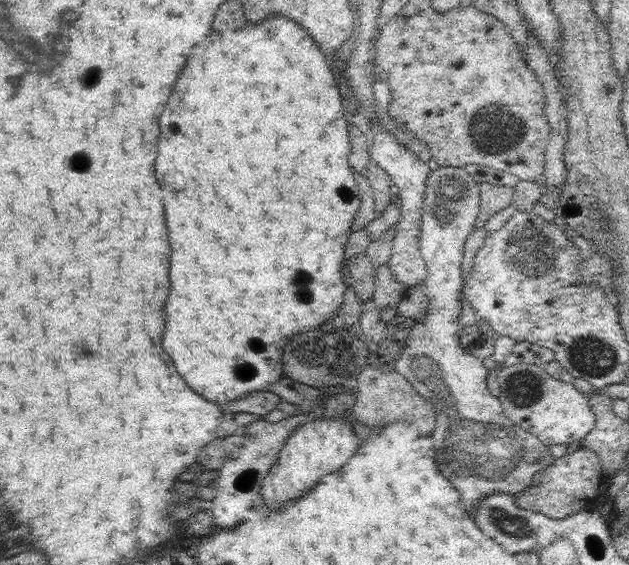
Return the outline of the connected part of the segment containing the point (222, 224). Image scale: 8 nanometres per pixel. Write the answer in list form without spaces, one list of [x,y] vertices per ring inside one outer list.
[[[285,16],[270,17],[264,20],[262,23],[249,23],[244,28],[234,28],[234,32],[226,32],[226,34],[214,34],[212,32],[212,38],[208,38],[204,42],[204,46],[196,46],[190,54],[190,60],[186,60],[186,66],[182,70],[182,74],[178,76],[178,82],[160,114],[160,144],[158,144],[158,158],[156,158],[156,178],[158,178],[158,184],[162,186],[162,202],[164,202],[164,208],[166,208],[166,224],[168,224],[168,232],[170,232],[170,244],[172,244],[172,256],[170,256],[170,298],[164,306],[166,310],[166,332],[164,332],[164,350],[166,354],[170,354],[170,358],[174,360],[176,364],[176,370],[180,372],[180,376],[188,382],[188,386],[206,397],[207,400],[218,404],[221,408],[224,408],[227,402],[235,400],[235,398],[241,398],[245,396],[247,392],[251,390],[262,390],[269,391],[270,384],[276,384],[283,374],[283,352],[278,352],[284,348],[286,340],[290,336],[299,334],[299,332],[308,332],[312,328],[318,328],[320,324],[324,324],[326,320],[337,316],[336,312],[339,312],[339,308],[343,305],[344,295],[348,289],[347,284],[343,279],[343,260],[345,259],[345,246],[349,239],[349,234],[352,232],[352,224],[354,219],[357,217],[357,210],[361,205],[360,191],[357,181],[354,179],[352,167],[350,166],[350,154],[352,142],[350,139],[350,124],[344,117],[342,109],[342,97],[338,87],[334,85],[334,70],[330,68],[328,62],[326,62],[326,54],[322,49],[312,40],[310,34],[306,34],[307,30],[302,28],[295,20],[286,18]]]

